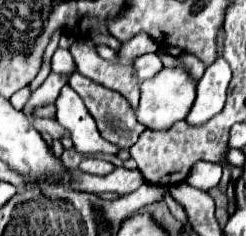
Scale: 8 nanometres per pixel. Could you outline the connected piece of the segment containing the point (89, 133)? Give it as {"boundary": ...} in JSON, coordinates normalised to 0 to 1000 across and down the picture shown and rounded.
{"boundary":[[[264,356],[228,432],[228,504],[260,547],[285,555],[309,640],[325,648],[484,648],[496,627],[439,606],[411,576],[390,513],[358,479],[329,411]]]}

